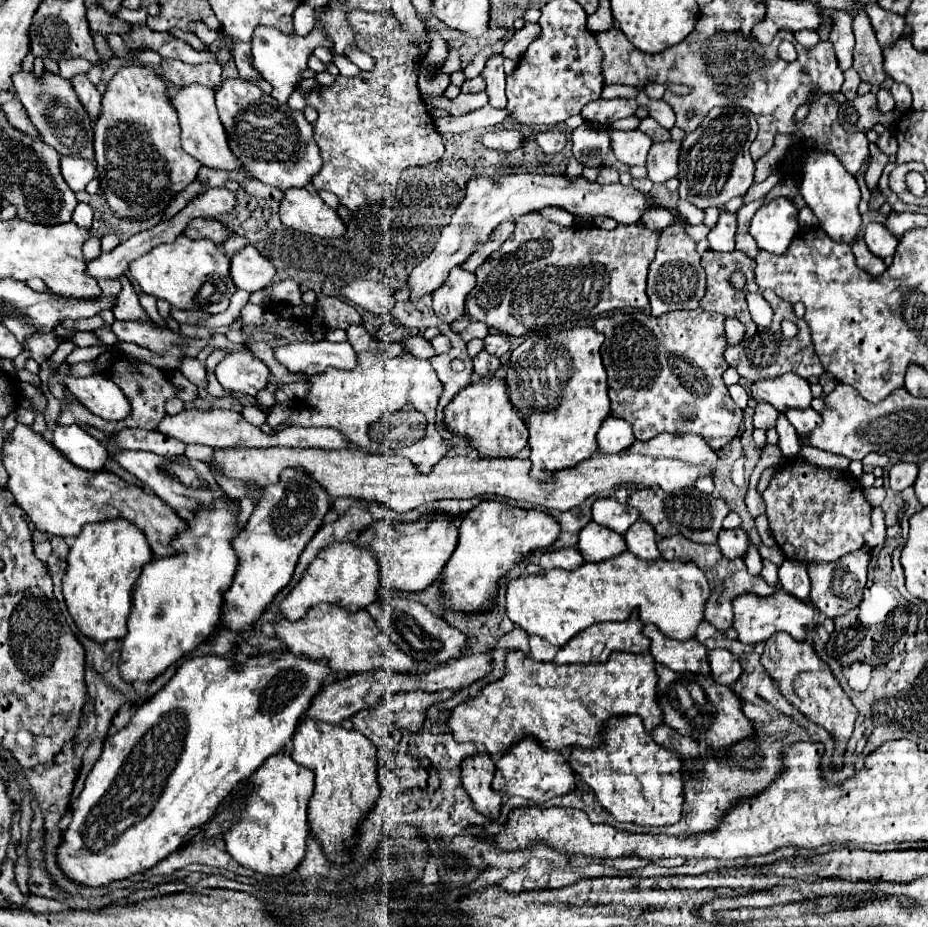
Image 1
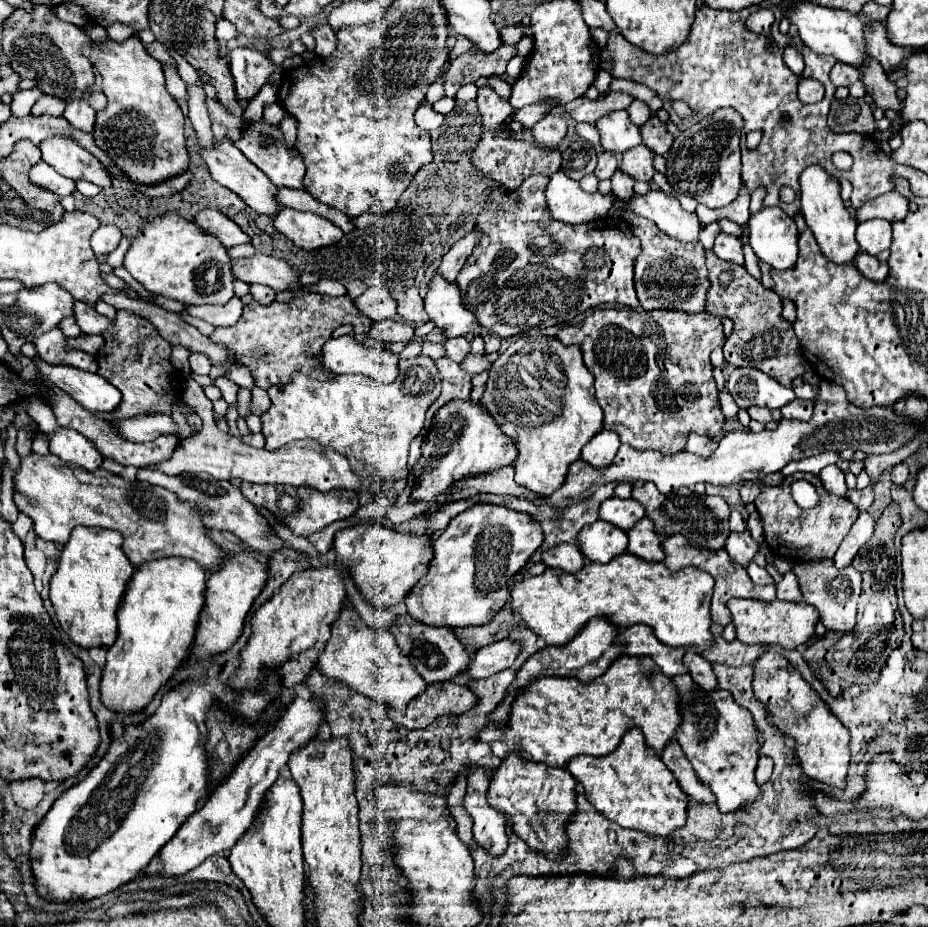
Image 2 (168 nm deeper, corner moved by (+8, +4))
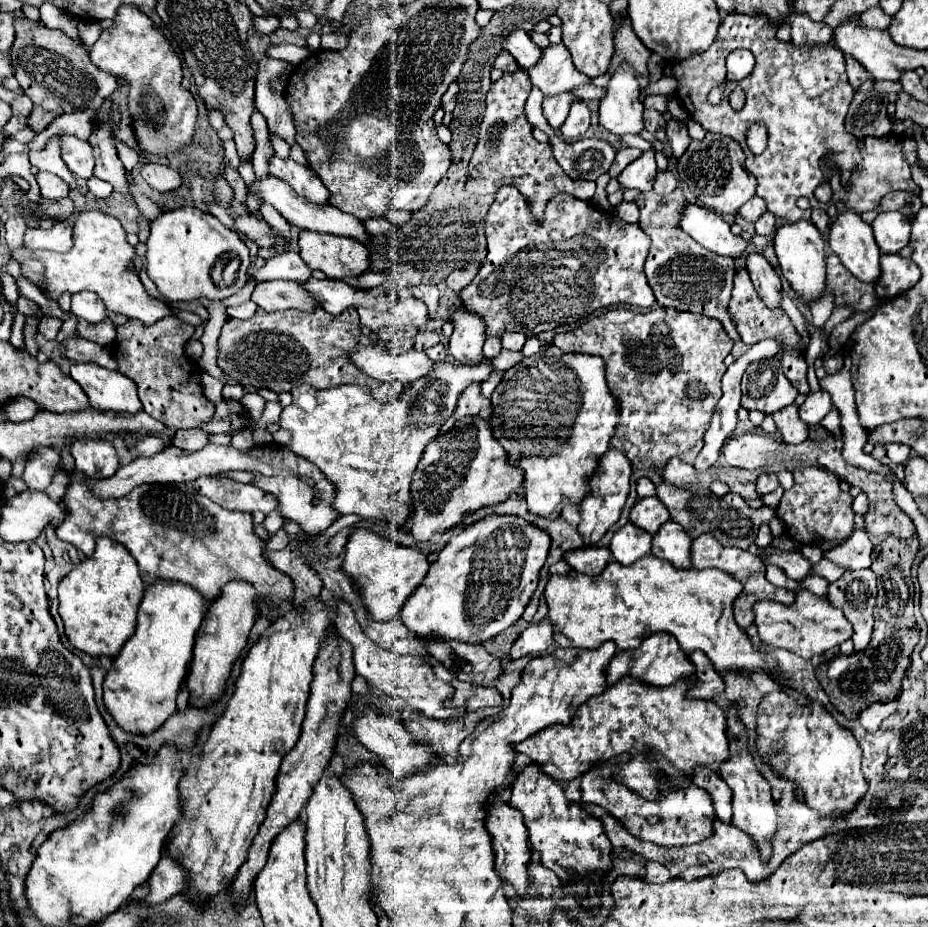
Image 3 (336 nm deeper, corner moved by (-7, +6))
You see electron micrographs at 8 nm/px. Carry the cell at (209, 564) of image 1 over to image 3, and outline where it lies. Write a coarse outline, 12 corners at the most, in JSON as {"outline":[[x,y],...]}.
{"outline":[[145,589],[137,631],[103,681],[123,731],[147,735],[187,675],[207,601]]}

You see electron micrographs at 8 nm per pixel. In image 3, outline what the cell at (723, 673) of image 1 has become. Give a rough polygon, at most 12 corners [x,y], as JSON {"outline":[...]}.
{"outline":[[693,651],[695,685],[685,697],[715,701],[725,689],[703,651]]}

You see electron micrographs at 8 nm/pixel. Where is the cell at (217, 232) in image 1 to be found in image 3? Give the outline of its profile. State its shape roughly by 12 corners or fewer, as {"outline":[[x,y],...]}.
{"outline":[[235,217],[235,225],[257,247],[277,243],[261,217]]}

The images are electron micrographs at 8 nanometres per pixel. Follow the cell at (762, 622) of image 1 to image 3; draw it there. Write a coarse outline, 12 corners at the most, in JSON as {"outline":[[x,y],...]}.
{"outline":[[811,591],[755,603],[759,639],[813,659],[851,639],[837,607]]}

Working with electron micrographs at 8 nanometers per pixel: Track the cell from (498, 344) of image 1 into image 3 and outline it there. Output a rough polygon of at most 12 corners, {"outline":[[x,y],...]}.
{"outline":[[507,331],[501,339],[503,349],[521,351],[525,335]]}

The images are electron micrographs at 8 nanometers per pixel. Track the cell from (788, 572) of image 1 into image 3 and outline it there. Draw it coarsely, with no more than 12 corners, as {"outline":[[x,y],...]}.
{"outline":[[821,575],[801,581],[801,587],[819,597],[827,595],[829,581]]}

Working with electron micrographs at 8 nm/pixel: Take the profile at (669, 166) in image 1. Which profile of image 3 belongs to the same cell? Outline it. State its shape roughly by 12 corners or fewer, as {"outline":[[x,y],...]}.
{"outline":[[655,151],[643,153],[617,177],[623,189],[651,191]]}

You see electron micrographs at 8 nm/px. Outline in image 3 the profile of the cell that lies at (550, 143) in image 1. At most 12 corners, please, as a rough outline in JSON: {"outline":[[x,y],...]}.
{"outline":[[575,101],[561,125],[561,135],[579,139],[591,125],[585,101]]}

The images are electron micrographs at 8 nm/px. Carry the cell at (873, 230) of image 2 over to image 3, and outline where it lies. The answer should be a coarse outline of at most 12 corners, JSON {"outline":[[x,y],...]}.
{"outline":[[883,211],[871,223],[883,253],[901,251],[911,239],[911,219]]}

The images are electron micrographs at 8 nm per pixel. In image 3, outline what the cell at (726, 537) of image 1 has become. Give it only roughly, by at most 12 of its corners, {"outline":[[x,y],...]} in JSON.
{"outline":[[771,551],[763,561],[781,567],[795,581],[811,575],[801,551]]}

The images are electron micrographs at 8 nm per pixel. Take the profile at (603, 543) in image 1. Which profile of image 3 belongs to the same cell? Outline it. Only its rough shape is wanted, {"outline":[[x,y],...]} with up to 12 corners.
{"outline":[[633,523],[611,541],[613,559],[633,563],[651,553],[651,535]]}

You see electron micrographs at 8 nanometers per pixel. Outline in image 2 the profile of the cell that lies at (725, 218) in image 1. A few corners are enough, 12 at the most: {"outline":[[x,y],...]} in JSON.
{"outline":[[718,233],[712,251],[720,259],[742,265],[742,243],[734,235]]}

